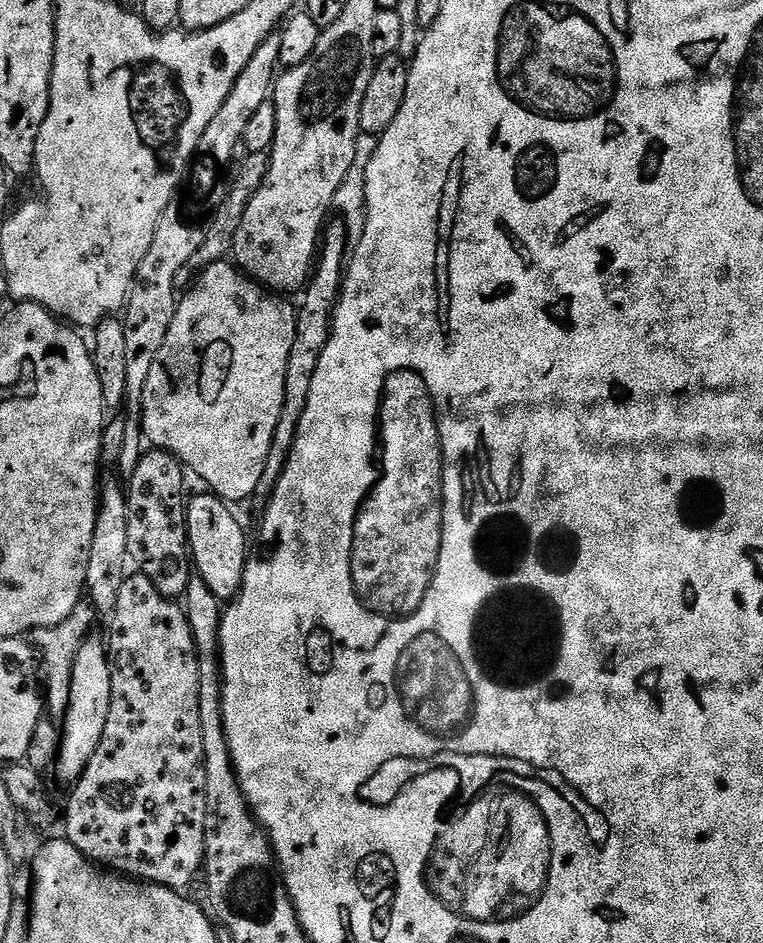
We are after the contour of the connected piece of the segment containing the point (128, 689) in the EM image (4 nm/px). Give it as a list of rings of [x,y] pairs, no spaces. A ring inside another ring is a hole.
[[[139,574],[129,575],[128,580],[122,586],[122,590],[118,593],[118,606],[116,611],[111,613],[110,620],[112,625],[108,628],[108,636],[106,635],[106,647],[108,649],[108,661],[110,662],[110,674],[112,675],[112,689],[110,690],[110,714],[106,714],[106,730],[102,730],[102,738],[98,742],[98,750],[94,750],[94,758],[90,758],[90,762],[86,766],[86,770],[80,775],[80,779],[71,785],[72,797],[68,800],[68,809],[64,812],[64,832],[63,835],[73,844],[80,853],[91,860],[93,864],[105,869],[111,870],[113,873],[119,874],[125,878],[131,878],[149,884],[161,884],[164,888],[173,890],[184,890],[184,887],[191,882],[195,876],[201,875],[204,867],[204,847],[206,846],[206,766],[204,765],[204,751],[202,750],[202,718],[198,714],[198,662],[196,661],[196,643],[194,642],[194,634],[190,630],[190,622],[188,621],[187,611],[183,607],[180,608],[175,599],[163,596],[154,586],[154,582],[150,582],[150,578]]]

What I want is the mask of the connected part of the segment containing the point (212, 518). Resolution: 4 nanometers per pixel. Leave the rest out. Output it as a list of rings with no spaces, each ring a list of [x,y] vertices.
[[[205,492],[187,501],[187,532],[189,551],[197,575],[221,600],[235,599],[245,578],[245,566],[250,559],[246,534],[231,508],[219,496]]]

